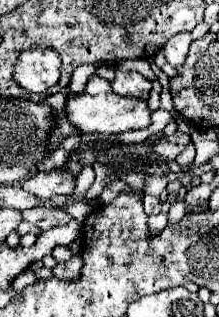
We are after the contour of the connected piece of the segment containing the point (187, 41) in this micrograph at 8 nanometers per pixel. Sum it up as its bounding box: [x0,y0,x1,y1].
[163,33,191,67]

